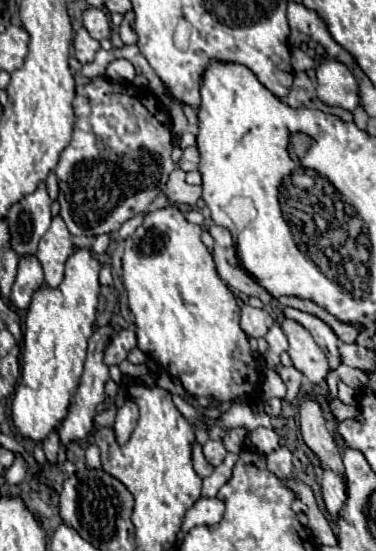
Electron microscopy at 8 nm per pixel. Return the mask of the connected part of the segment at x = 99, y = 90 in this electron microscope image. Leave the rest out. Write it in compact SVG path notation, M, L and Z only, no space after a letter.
M106 77L90 81L76 93L74 115L76 121L72 141L60 153L60 161L54 171L60 181L60 217L64 219L68 231L76 237L96 237L102 233L118 231L124 221L132 219L138 213L144 213L154 197L166 187L168 175L172 171L170 117L162 101L154 99L154 95L150 97L136 87L132 89L128 85L108 81Z

